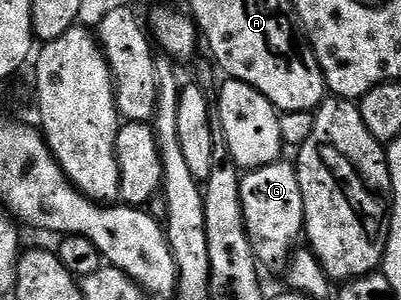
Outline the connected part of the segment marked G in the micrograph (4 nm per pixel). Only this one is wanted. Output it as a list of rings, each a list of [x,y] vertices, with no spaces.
[[[282,159],[267,167],[248,170],[241,178],[241,202],[247,235],[258,266],[262,270],[284,270],[298,244],[296,241],[302,240],[305,228],[303,191],[299,191],[296,164]]]

